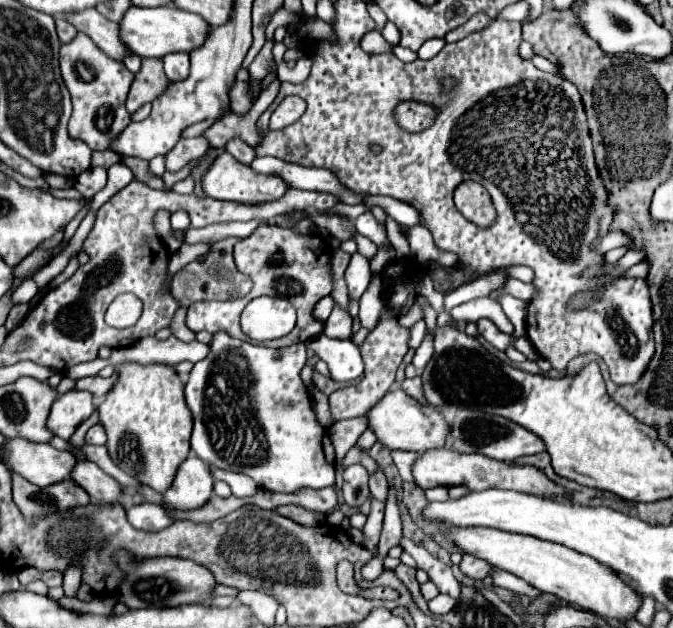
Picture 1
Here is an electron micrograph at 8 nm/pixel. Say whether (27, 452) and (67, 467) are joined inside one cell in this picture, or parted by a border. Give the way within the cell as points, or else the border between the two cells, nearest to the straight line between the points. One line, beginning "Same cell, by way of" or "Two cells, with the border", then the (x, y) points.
Same cell, by way of (45, 468)

